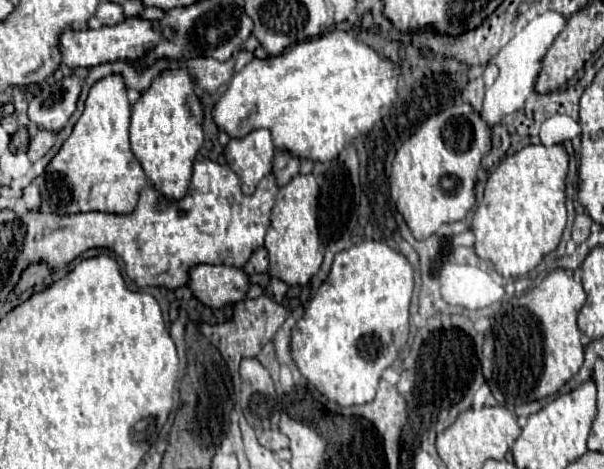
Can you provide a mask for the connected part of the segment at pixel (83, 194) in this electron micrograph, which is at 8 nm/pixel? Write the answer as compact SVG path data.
M111 75L95 83L89 91L85 111L73 127L71 137L63 143L59 153L51 159L45 173L37 177L25 191L23 201L27 209L41 213L119 213L127 215L135 209L147 177L129 147L129 115L127 89L119 75Z

